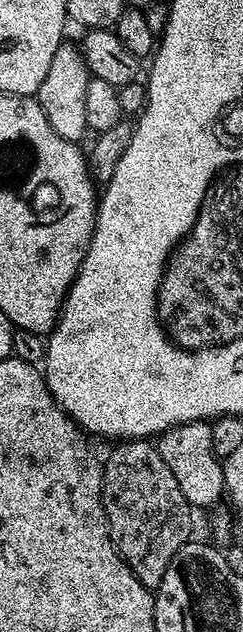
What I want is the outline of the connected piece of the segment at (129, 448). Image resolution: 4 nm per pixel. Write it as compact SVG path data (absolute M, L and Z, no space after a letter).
M135 439L115 444L115 449L107 455L102 465L102 506L106 512L106 523L110 526L110 538L114 541L118 553L128 563L132 575L144 583L151 591L157 590L164 579L164 571L168 571L168 563L191 540L190 513L192 506L184 499L184 491L180 491L180 483L172 476L168 463L160 455L157 444L146 439Z

